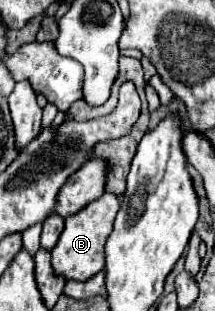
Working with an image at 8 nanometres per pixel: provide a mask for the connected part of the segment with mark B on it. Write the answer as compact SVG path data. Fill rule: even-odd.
M103 193L103 197L99 197L97 201L89 203L79 213L67 217L65 219L65 229L63 229L63 233L61 233L55 249L51 251L53 273L61 275L65 281L69 281L69 279L87 281L93 275L97 275L99 271L103 271L103 267L105 267L103 245L105 245L107 237L111 235L117 211L119 211L119 199L117 199L117 195Z

